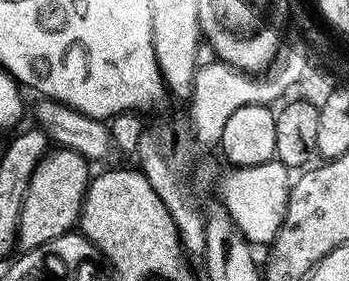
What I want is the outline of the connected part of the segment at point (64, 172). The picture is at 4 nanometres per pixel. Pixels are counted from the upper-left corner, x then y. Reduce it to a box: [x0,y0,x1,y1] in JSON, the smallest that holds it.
[17,147,91,250]

